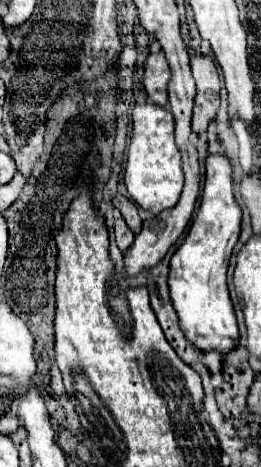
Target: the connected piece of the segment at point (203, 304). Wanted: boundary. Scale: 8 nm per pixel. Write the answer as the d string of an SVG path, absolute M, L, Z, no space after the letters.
M225 154L207 156L207 180L189 234L171 258L169 294L177 310L185 336L199 350L217 350L221 354L237 348L237 318L227 288L227 266L233 246L239 240L241 206L233 194L233 166Z

